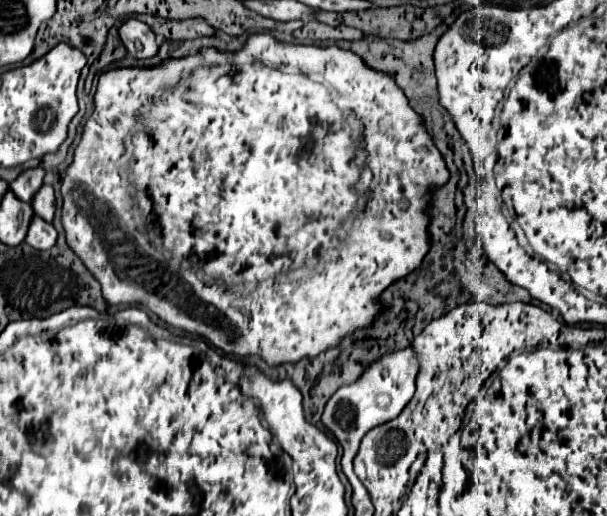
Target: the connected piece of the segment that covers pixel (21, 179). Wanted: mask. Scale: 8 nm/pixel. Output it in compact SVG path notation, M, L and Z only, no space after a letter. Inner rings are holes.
M28 168L22 174L18 174L18 178L14 182L10 182L10 190L24 202L32 202L32 196L36 194L36 190L42 186L46 170L44 168Z

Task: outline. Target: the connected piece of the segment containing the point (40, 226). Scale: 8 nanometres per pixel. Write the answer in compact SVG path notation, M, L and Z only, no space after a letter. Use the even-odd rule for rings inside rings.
M34 214L24 242L36 250L50 250L56 244L56 230L50 222L44 222L40 216Z

